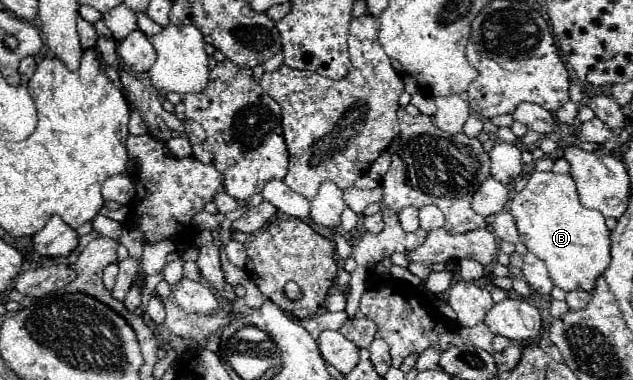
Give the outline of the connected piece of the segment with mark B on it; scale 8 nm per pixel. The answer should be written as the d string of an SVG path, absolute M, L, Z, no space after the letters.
M532 172L522 192L510 200L510 212L516 218L520 240L548 268L554 286L564 292L594 290L596 278L608 268L610 240L604 216L598 210L588 210L580 204L576 186L568 174Z

